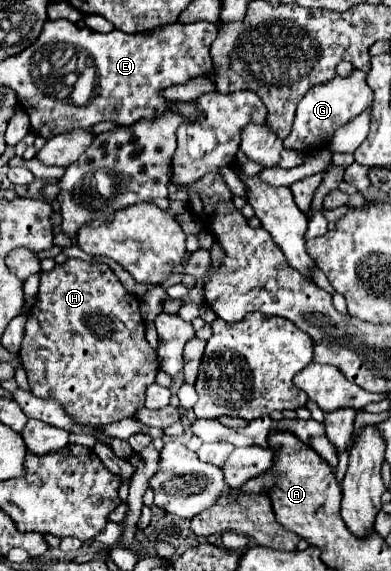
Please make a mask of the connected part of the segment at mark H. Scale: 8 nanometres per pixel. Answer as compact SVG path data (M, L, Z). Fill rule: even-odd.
M67 259L63 265L55 265L53 271L41 273L41 285L39 285L39 293L37 293L37 303L31 309L31 313L27 317L27 323L25 323L25 335L23 335L19 359L21 359L21 365L27 371L31 393L37 395L37 397L43 397L43 399L57 399L63 405L63 409L81 425L105 425L105 423L113 423L113 421L121 421L125 417L131 417L137 409L143 407L145 389L151 383L155 383L155 371L159 369L157 355L151 349L151 345L147 343L147 339L145 339L145 321L141 319L137 297L133 297L133 295L129 295L125 291L121 281L115 277L115 273L107 265L89 263L89 261L83 261L83 259Z

